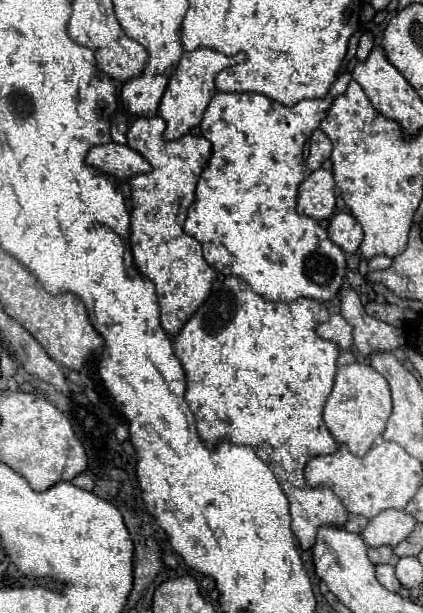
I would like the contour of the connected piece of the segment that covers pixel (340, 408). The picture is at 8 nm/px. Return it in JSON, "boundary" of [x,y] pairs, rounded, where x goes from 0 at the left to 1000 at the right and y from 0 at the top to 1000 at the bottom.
{"boundary":[[[846,577],[851,586],[832,589],[832,595],[799,599],[785,641],[766,661],[766,690],[799,719],[799,729],[823,726],[837,742],[865,742],[879,726],[889,726],[894,719],[913,719],[905,706],[913,687],[927,674],[927,651],[913,618],[879,595],[865,595],[870,586]]]}

